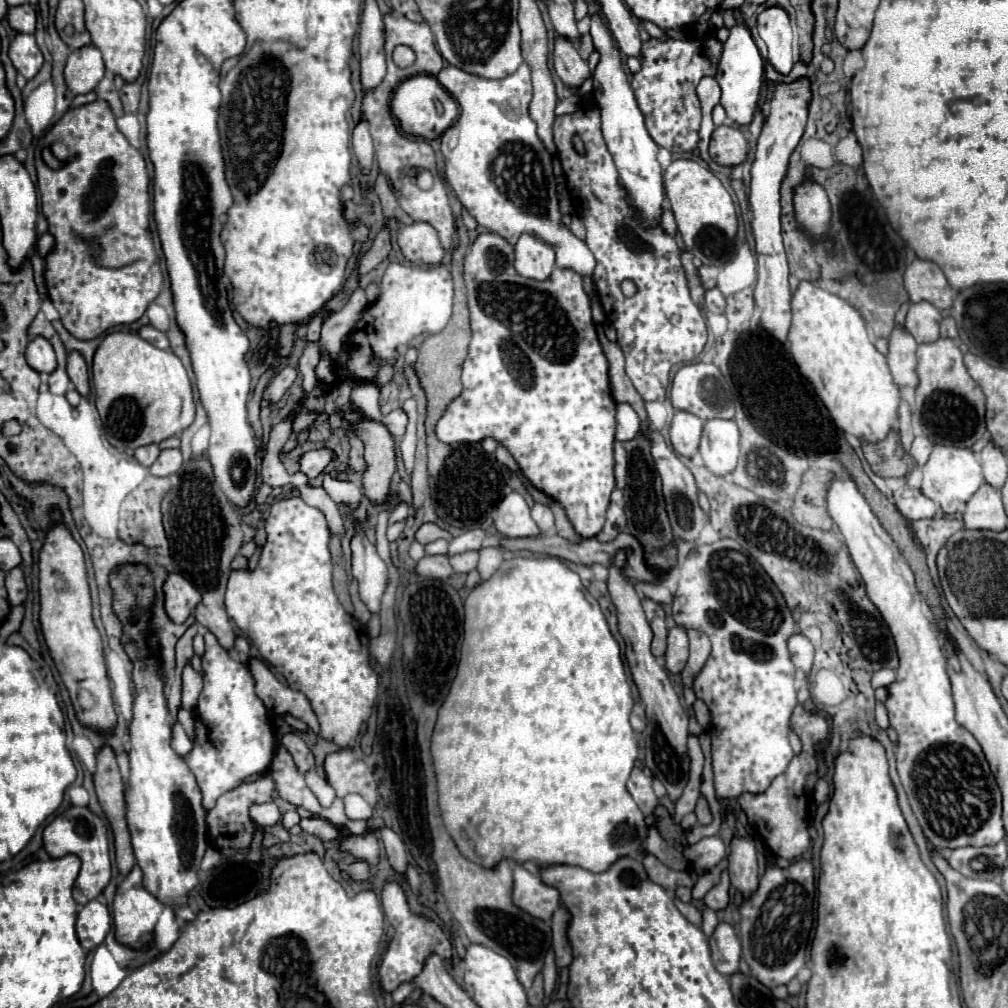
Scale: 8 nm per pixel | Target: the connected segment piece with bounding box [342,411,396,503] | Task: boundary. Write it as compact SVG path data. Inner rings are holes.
M344 411L342 417L352 423L354 431L362 437L366 451L368 469L364 473L364 491L366 497L374 503L386 501L390 489L390 477L396 471L396 453L394 453L394 439L390 431L378 421L366 421L354 411Z

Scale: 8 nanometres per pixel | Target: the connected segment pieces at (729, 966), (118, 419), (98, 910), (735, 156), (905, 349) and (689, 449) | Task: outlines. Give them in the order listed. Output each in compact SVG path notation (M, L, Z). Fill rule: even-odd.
M718 923L708 943L710 943L710 955L714 961L714 967L722 975L736 973L742 949L740 949L740 941L734 927L728 923Z
M140 329L137 332L114 331L104 337L100 347L94 353L94 365L92 365L92 379L94 379L94 397L96 407L104 423L106 439L116 449L136 449L140 445L160 443L172 435L182 433L192 421L194 421L194 397L192 397L192 385L186 375L186 369L182 361L174 355L171 347L158 349L144 341L140 337Z
M96 899L86 903L76 919L76 935L80 945L90 951L96 949L100 943L104 943L106 933L110 931L110 913L106 905L98 903Z
M720 125L714 129L710 139L710 157L718 165L740 165L744 163L748 153L748 141L744 139L742 131L738 127Z
M900 325L894 327L894 333L890 337L890 349L886 355L892 379L898 387L912 387L918 385L918 373L916 373L916 341L908 331Z
M678 411L672 419L672 425L670 425L670 441L672 441L674 451L692 459L698 451L698 445L700 445L702 427L704 427L702 419L698 419L692 413Z

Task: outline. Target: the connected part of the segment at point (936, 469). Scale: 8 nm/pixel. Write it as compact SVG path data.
M934 445L926 465L922 467L922 493L932 499L934 503L938 503L942 507L944 513L954 515L954 513L962 513L964 505L968 503L968 499L978 491L980 485L984 485L984 477L982 477L982 467L974 455L974 451L970 449L962 449L962 447L944 447L944 445Z

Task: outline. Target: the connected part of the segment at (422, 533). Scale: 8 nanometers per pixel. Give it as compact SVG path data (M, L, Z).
M424 523L420 529L418 529L418 533L416 533L416 541L418 543L422 543L422 545L426 545L426 543L432 543L432 541L436 541L436 539L452 539L452 535L448 533L448 531L444 531L444 529L440 529L438 525L434 525L434 523Z

